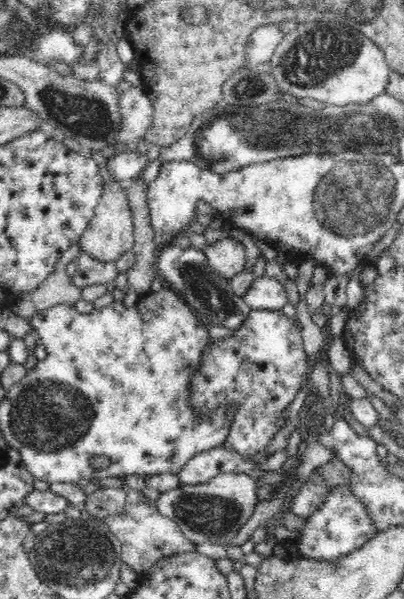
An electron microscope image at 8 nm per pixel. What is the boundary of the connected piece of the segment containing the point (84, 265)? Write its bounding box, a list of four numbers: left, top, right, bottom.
[71,251,119,288]

